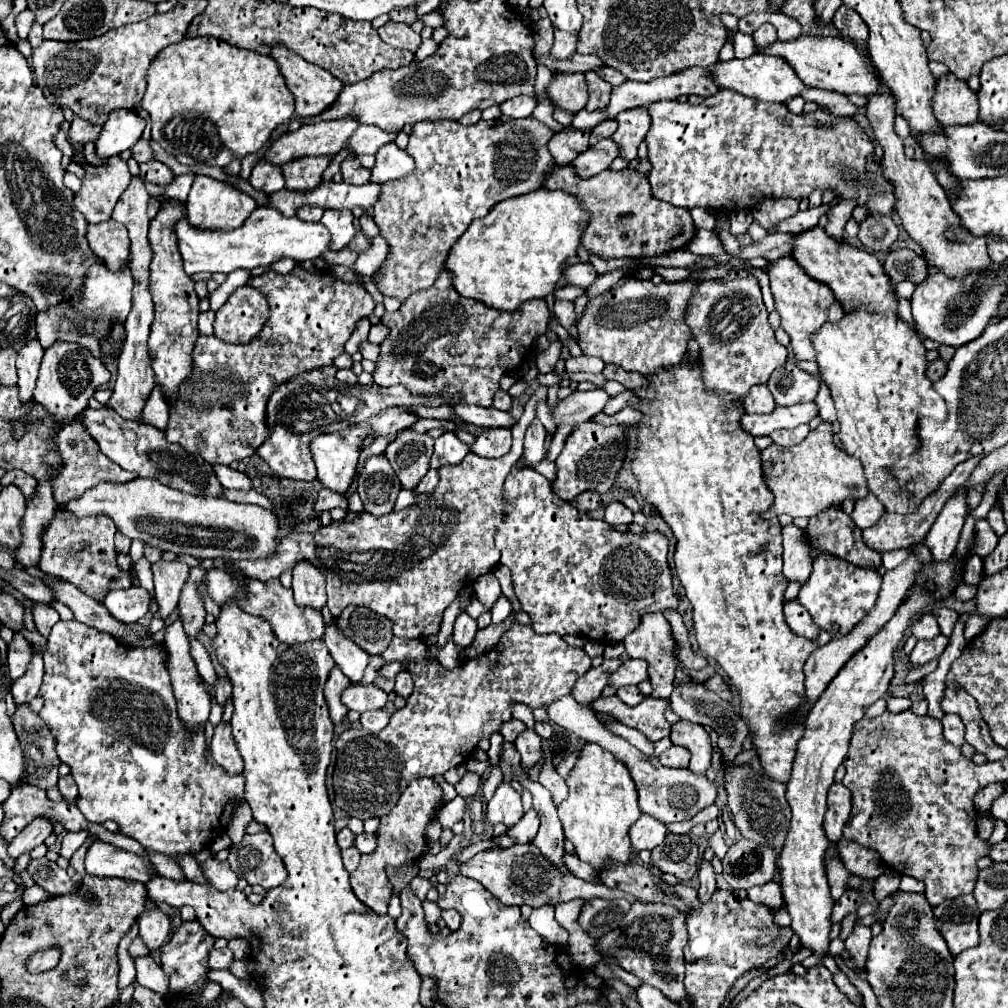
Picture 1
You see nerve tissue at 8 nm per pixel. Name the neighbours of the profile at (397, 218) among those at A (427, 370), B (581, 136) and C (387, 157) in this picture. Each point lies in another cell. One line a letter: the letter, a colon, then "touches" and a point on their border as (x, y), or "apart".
A: touches (424, 288)
B: touches (549, 150)
C: touches (410, 173)

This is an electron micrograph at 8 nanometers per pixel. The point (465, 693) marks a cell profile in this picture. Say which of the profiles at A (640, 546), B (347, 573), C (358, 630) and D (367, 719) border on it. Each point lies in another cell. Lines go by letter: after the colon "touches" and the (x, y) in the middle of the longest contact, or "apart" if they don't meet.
A: touches (546, 633)
B: touches (410, 638)
C: touches (387, 646)
D: touches (379, 730)

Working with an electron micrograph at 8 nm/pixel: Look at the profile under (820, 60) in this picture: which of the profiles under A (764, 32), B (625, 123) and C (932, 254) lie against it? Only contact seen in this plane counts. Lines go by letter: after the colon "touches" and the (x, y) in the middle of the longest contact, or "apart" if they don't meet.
A: touches (768, 45)
B: apart
C: touches (877, 92)

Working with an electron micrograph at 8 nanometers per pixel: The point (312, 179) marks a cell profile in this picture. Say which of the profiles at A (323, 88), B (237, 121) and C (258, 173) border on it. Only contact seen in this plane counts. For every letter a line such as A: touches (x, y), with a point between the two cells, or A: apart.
A: apart
B: apart
C: touches (283, 177)

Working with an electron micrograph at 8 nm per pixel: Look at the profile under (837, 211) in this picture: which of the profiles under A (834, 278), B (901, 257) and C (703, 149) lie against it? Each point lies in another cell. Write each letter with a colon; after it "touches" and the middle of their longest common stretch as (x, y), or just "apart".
A: touches (832, 237)
B: apart
C: touches (850, 199)

